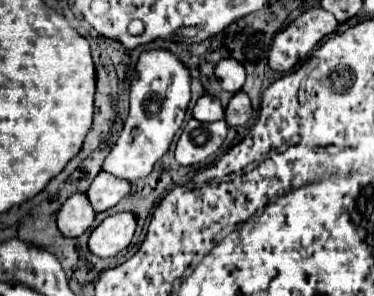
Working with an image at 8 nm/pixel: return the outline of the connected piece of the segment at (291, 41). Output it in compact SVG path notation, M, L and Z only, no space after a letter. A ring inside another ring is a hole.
M311 8L307 12L303 12L297 20L293 20L283 32L279 32L271 44L271 52L269 52L269 66L277 72L289 72L295 68L295 64L303 58L307 58L311 54L311 50L319 44L321 38L325 38L327 34L335 32L335 28L339 26L339 22L335 20L335 16L323 8Z

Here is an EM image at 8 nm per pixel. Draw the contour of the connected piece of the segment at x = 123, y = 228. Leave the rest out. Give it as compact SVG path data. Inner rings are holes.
M129 212L107 216L89 236L89 250L99 258L117 256L131 244L135 232L135 216Z

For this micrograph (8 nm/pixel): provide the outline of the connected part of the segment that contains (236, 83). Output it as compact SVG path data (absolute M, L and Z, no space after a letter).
M223 58L215 66L215 76L217 76L223 90L235 94L241 90L243 82L245 82L245 68L235 58Z

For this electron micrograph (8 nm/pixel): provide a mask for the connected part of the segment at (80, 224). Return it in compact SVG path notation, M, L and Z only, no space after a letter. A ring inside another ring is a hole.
M73 194L57 214L57 226L63 236L81 236L95 220L95 210L85 194Z

